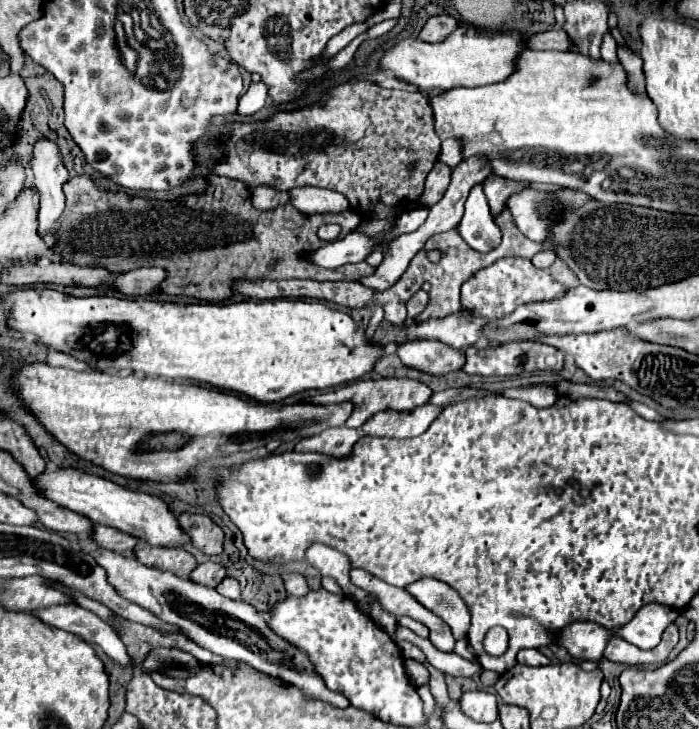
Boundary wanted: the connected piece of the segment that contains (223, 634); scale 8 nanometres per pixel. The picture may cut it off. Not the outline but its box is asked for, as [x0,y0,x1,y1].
[97,550,351,708]

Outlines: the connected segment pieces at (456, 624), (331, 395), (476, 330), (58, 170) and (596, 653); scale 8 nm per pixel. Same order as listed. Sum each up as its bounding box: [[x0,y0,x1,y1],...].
[[405,580,469,640],[303,380,433,428],[407,316,485,348],[31,138,69,238],[561,622,611,660]]

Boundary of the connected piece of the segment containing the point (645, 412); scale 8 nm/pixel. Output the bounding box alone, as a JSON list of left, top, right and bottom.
[623,402,663,420]

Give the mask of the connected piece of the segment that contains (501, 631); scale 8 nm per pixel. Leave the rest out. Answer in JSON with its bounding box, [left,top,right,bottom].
[483,628,507,656]

